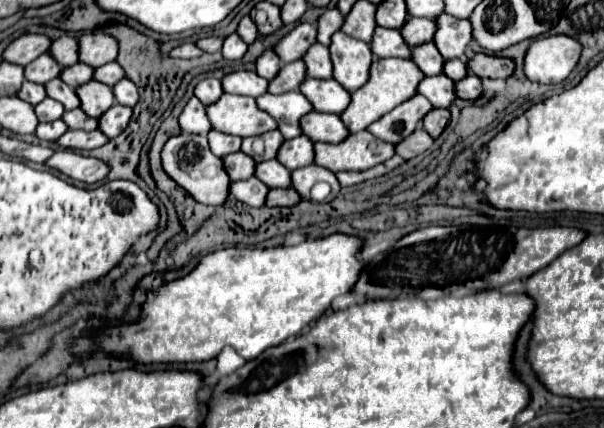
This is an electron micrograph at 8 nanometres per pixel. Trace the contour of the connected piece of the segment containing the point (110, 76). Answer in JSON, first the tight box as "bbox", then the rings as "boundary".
{"bbox":[93,61,125,87],"boundary":[[[113,61],[113,63],[107,63],[107,65],[103,65],[103,67],[97,67],[95,71],[93,71],[93,79],[95,81],[99,81],[99,83],[105,83],[105,85],[109,85],[109,87],[113,87],[119,79],[123,79],[125,77],[125,71]]]}

